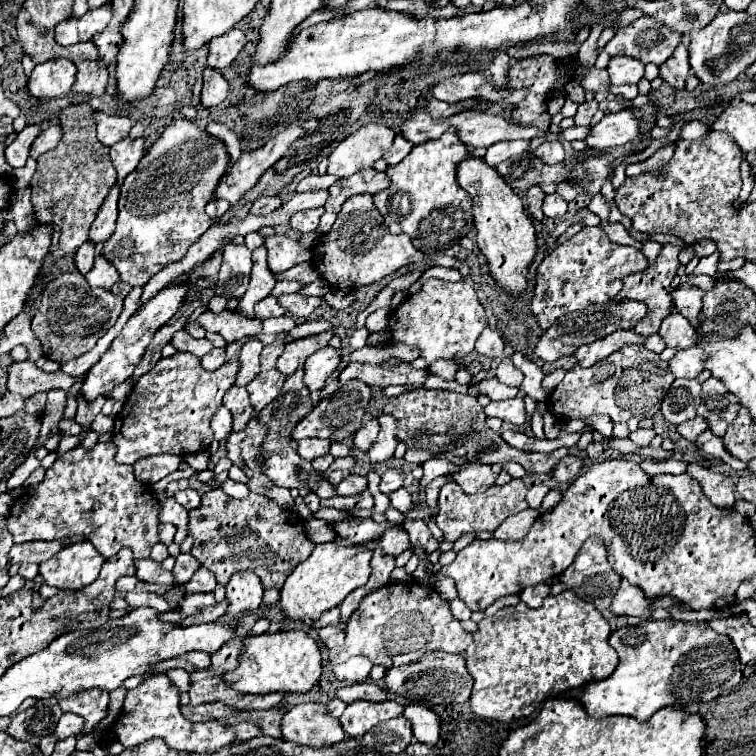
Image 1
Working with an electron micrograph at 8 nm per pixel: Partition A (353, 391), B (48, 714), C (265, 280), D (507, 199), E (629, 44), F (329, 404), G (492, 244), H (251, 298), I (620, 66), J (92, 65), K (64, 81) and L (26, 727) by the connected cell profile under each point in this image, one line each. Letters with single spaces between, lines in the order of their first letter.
A F
B L
C H
D G
E
I
J
K

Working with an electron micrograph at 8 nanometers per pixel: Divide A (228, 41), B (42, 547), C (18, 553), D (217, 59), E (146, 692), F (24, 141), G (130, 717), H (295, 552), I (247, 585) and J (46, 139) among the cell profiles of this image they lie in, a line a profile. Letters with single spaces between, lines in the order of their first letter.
A D
B C
E G
F
H
I
J

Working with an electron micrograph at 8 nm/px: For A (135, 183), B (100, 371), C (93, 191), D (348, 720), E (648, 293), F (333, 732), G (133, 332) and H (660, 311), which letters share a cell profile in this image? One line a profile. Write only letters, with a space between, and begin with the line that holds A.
A
B G
C
D
E H
F

